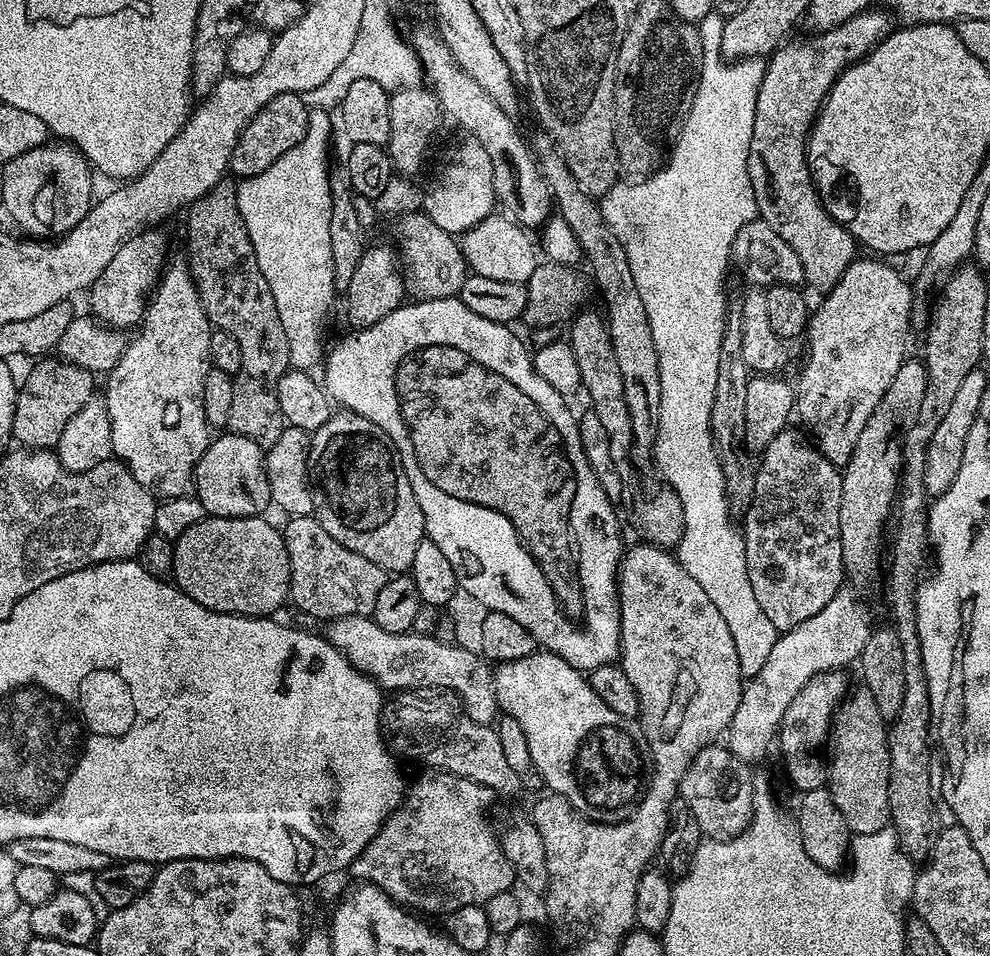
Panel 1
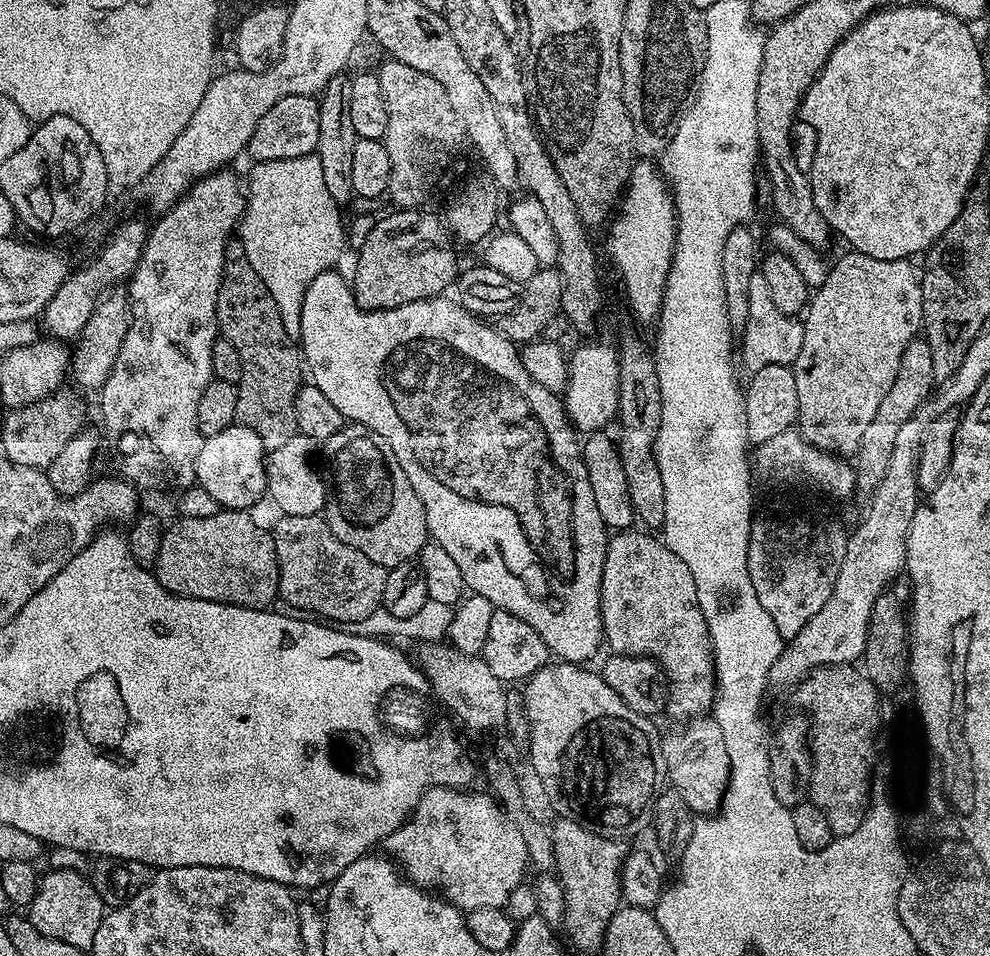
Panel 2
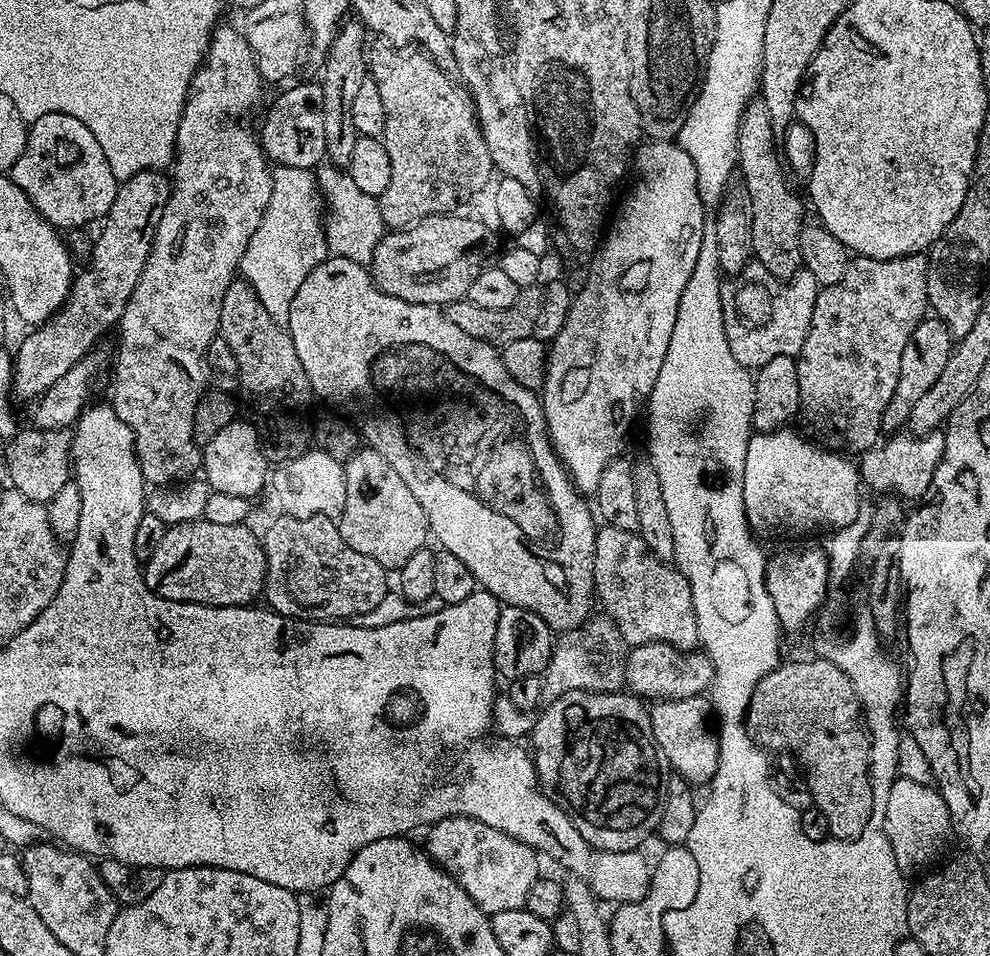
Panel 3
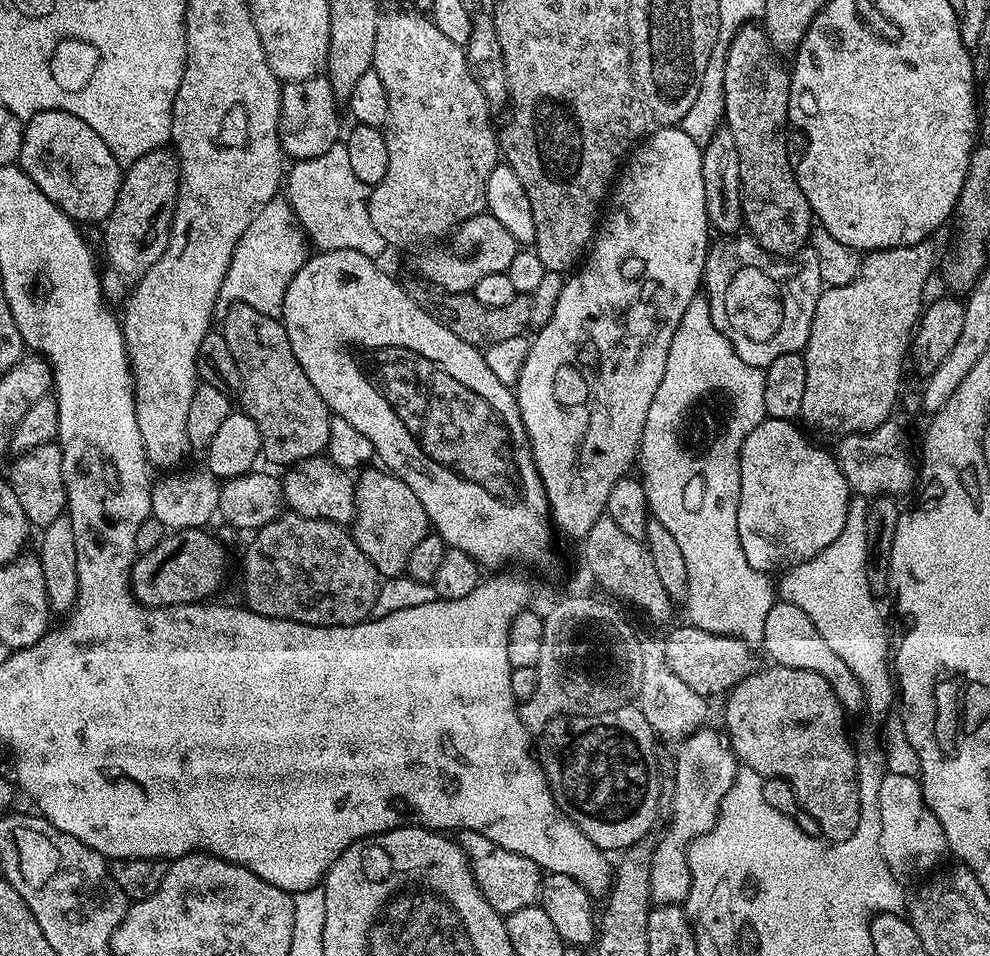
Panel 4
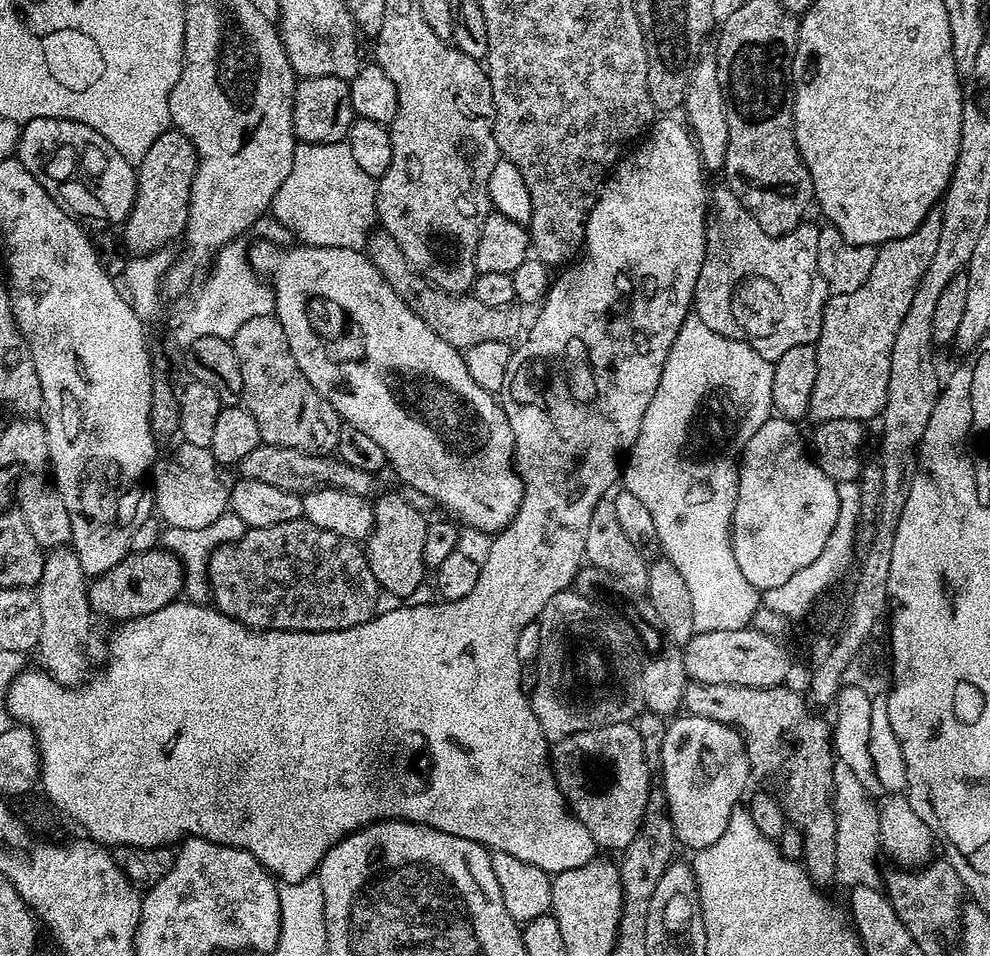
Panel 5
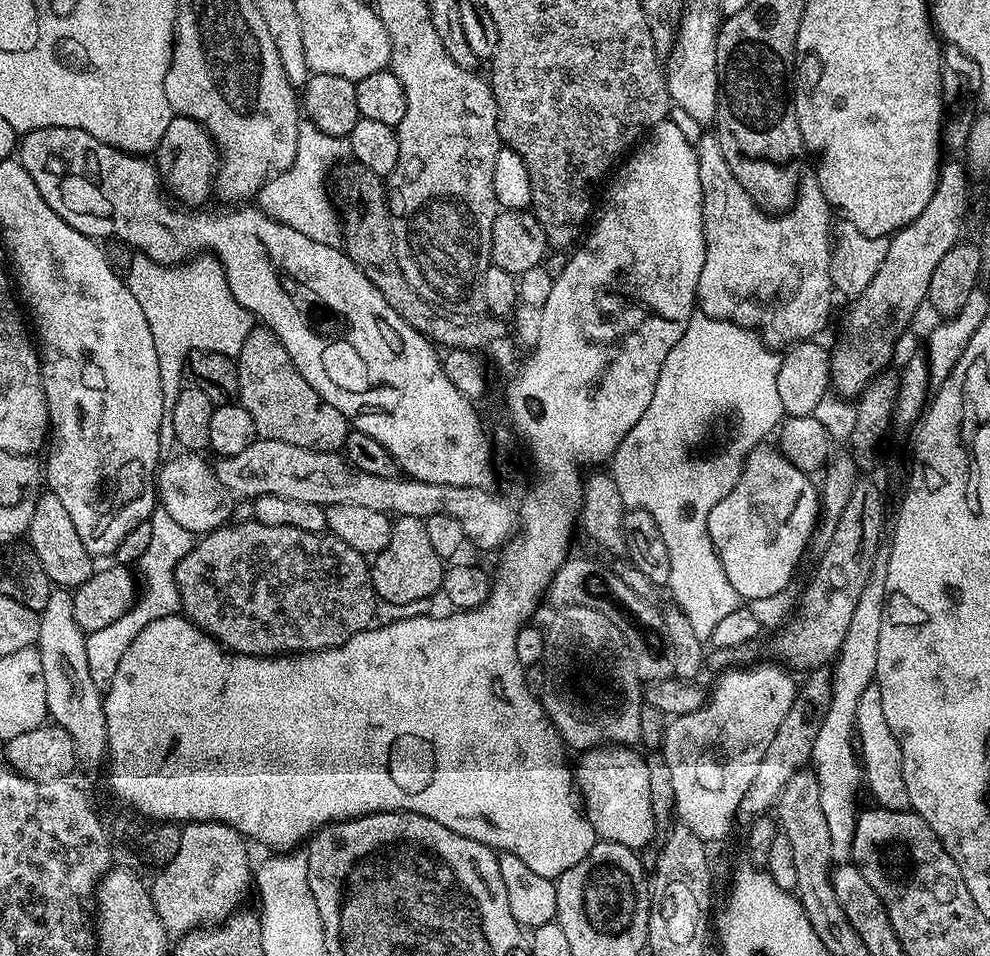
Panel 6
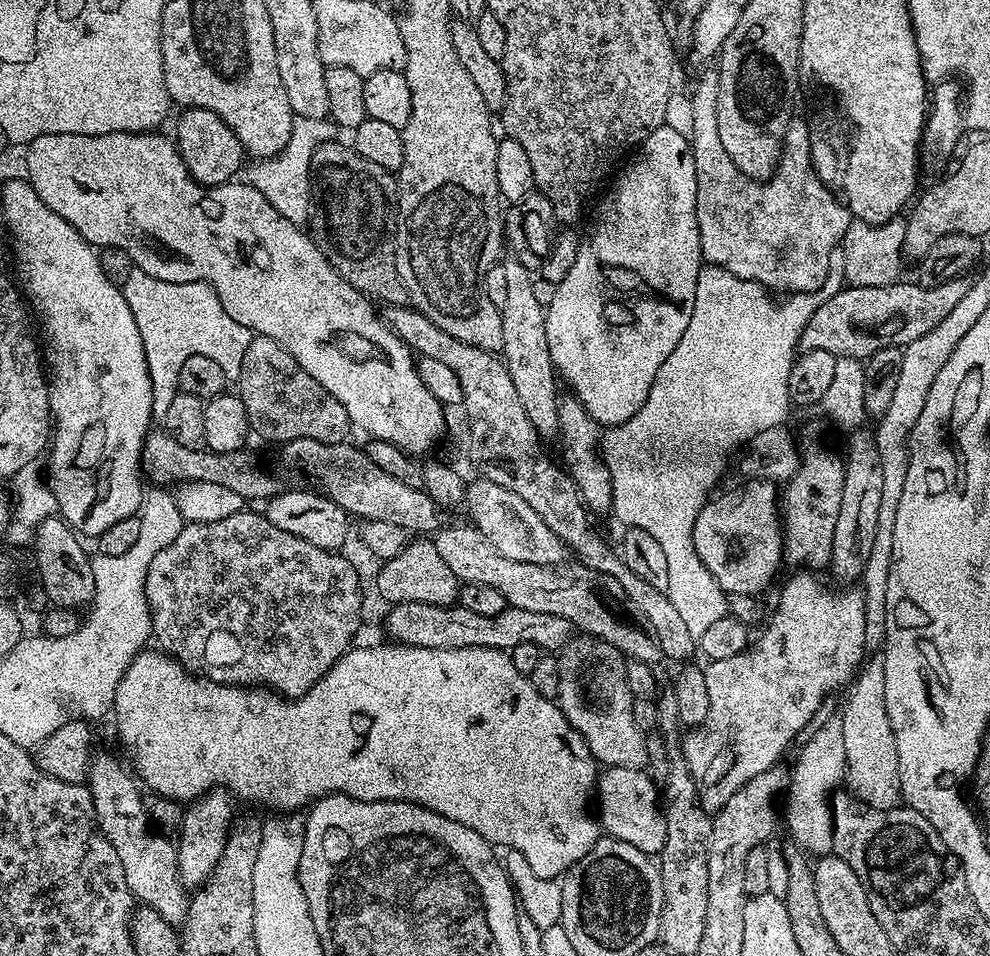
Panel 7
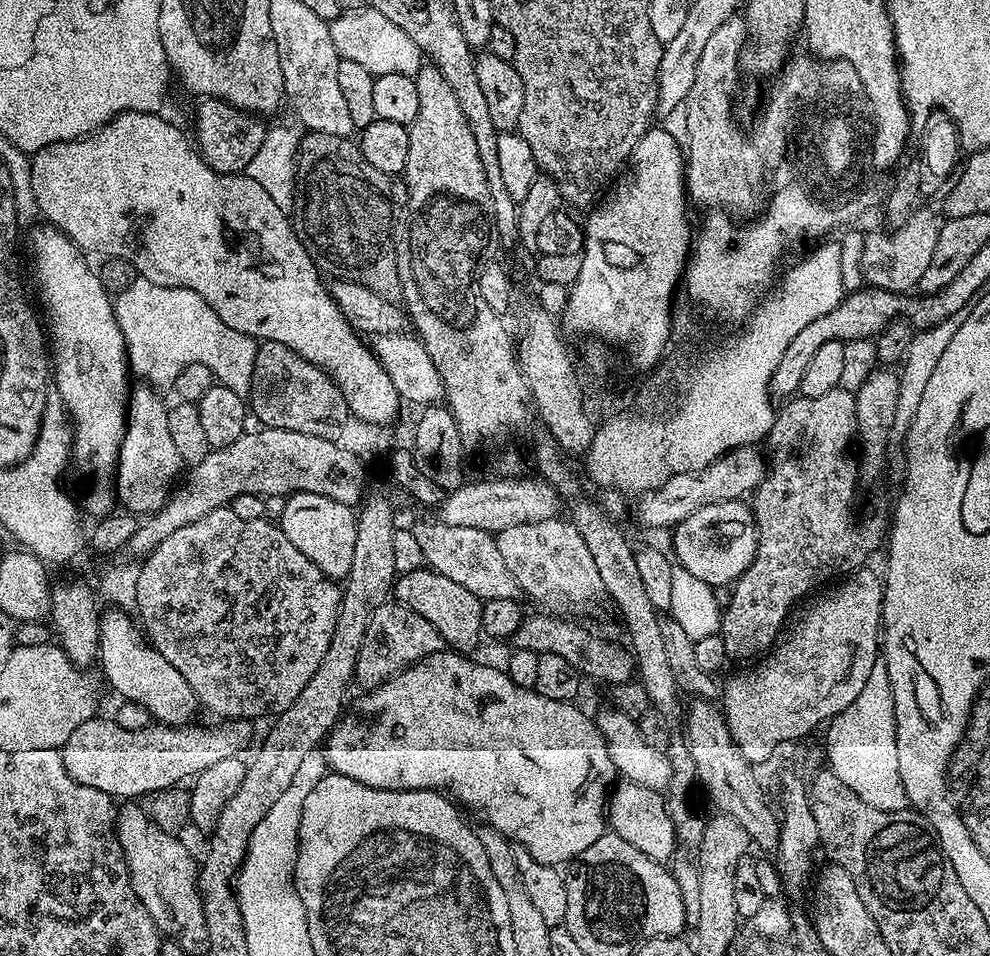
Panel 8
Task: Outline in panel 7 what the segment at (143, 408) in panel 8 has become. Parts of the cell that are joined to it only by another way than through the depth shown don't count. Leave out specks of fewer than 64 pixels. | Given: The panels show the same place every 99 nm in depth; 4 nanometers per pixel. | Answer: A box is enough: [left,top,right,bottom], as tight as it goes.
[142,430,282,502]

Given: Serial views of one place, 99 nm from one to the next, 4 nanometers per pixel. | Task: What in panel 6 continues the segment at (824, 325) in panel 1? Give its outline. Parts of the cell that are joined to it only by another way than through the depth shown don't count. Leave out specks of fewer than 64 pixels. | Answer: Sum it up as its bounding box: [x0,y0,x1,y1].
[830,163,968,398]

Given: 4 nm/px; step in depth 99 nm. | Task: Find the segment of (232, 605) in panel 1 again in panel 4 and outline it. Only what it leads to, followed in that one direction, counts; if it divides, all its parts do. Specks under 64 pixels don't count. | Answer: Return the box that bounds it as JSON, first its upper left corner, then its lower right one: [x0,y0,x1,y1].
[132,528,228,608]

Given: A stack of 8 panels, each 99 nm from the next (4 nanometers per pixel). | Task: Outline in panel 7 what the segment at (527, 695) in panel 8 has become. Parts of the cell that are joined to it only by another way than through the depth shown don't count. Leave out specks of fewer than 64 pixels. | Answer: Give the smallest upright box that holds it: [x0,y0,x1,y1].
[114,642,602,880]

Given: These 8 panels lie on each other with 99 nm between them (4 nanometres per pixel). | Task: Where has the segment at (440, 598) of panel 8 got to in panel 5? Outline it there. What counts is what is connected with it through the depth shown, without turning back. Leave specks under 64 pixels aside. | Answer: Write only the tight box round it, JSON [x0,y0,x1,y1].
[366,492,430,596]

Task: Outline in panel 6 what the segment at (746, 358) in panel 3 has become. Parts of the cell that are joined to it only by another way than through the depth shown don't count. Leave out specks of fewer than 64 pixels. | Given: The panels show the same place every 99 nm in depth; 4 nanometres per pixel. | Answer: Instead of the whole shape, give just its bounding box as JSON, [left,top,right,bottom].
[695,134,834,346]

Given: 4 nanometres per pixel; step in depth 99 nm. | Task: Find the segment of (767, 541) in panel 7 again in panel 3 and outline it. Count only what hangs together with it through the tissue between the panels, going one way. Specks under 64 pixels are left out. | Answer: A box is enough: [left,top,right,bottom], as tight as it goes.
[742,427,862,534]

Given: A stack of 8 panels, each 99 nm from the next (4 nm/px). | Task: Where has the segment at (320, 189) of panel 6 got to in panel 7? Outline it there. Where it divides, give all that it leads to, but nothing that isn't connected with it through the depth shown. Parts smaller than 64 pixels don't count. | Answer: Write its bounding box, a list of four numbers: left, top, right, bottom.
[247,117,338,225]

